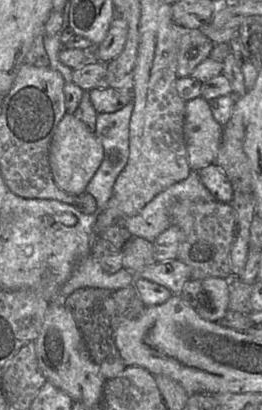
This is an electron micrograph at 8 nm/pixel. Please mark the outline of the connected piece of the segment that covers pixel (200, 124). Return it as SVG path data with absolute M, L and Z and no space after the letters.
M197 97L186 103L184 135L192 170L199 171L215 163L222 141L223 126L214 118L208 100Z

